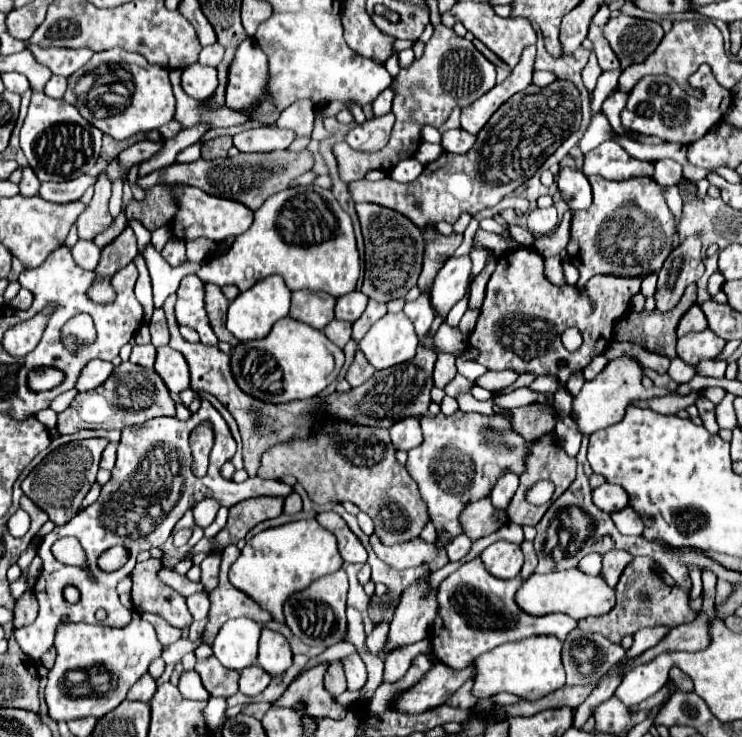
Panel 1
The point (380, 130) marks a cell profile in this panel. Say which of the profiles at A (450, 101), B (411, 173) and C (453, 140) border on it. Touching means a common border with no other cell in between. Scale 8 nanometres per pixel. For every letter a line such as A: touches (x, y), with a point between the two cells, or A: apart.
A: touches (380, 148)
B: apart
C: apart

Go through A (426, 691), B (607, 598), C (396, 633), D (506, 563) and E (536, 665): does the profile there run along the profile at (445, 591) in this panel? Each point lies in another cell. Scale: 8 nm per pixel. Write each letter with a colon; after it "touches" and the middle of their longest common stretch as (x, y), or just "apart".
A: touches (453, 667)
B: touches (538, 616)
C: touches (437, 613)
D: touches (493, 574)
E: touches (517, 641)

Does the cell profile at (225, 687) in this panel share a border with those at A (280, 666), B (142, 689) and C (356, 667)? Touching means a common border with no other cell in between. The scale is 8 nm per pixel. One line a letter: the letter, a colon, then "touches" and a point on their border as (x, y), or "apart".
A: apart
B: apart
C: apart

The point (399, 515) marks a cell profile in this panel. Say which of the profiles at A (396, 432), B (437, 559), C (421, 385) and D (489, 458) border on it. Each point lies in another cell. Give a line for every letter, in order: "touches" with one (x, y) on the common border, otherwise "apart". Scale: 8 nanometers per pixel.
A: touches (390, 441)
B: touches (393, 544)
C: touches (274, 446)
D: touches (418, 491)

